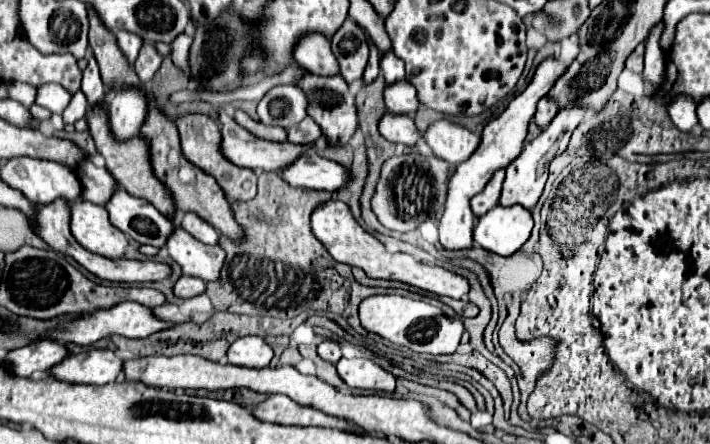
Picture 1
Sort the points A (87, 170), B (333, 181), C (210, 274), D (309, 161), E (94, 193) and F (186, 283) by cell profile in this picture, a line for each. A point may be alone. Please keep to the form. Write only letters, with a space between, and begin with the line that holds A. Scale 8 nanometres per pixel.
A E
B D
C
F

